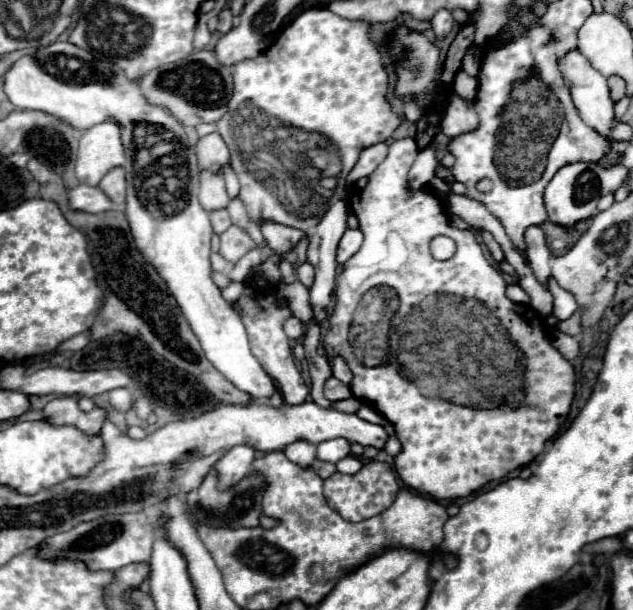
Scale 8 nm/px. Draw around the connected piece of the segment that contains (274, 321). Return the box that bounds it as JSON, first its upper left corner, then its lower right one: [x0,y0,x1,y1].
[235,285,309,405]

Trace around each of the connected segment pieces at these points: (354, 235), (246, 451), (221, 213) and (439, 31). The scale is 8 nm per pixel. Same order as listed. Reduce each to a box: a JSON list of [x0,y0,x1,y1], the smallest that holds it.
[[337,229,363,263],[215,445,255,489],[211,209,231,233],[431,9,455,41]]

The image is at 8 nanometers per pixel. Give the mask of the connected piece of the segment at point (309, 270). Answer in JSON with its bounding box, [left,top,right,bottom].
[297,263,315,287]

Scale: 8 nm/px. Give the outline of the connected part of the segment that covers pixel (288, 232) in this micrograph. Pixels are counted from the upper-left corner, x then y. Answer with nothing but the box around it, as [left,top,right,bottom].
[259,221,303,255]

